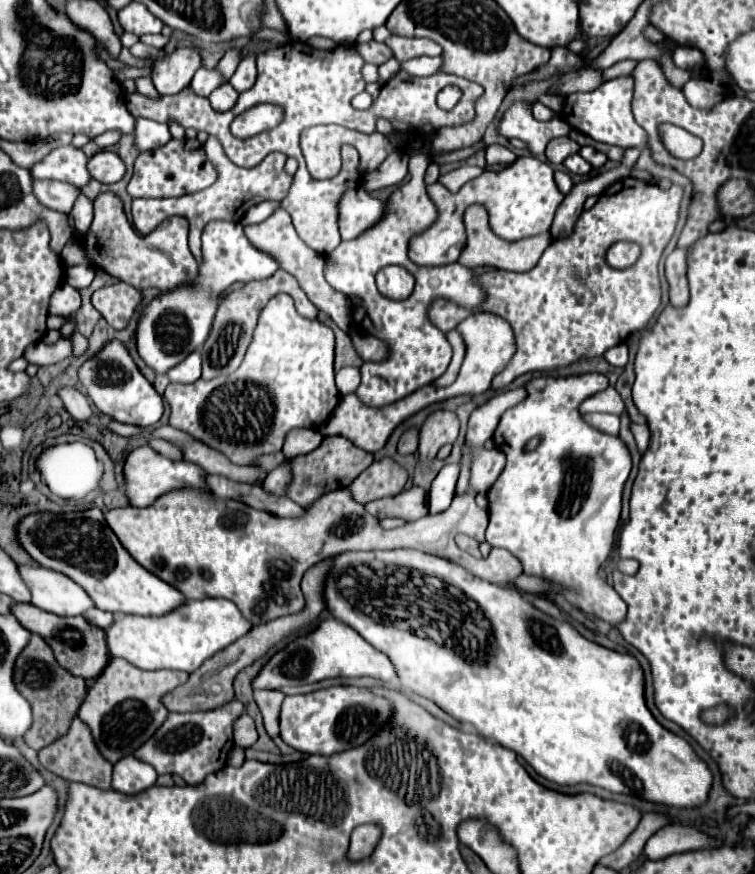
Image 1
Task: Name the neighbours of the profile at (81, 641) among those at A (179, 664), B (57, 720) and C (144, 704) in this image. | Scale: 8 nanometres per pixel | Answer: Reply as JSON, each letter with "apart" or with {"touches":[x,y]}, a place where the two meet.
{"A":{"touches":[106,643]},"B":{"touches":[55,657]},"C":{"touches":[104,667]}}

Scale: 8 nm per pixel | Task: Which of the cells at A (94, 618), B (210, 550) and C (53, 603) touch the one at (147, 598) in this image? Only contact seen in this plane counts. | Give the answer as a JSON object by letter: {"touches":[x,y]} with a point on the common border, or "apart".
{"A":{"touches":[105,610]},"B":{"touches":[139,562]},"C":{"touches":[72,580]}}

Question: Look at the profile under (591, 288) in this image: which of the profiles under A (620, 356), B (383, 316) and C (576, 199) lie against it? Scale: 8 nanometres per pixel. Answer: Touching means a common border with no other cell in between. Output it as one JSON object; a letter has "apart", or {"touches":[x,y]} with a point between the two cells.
{"A":{"touches":[612,347]},"B":{"touches":[484,290]},"C":{"touches":[573,228]}}

